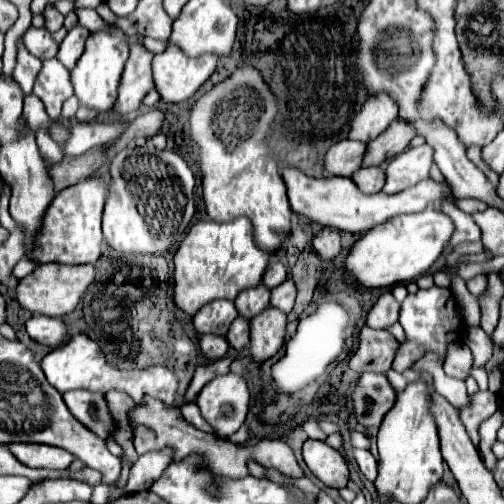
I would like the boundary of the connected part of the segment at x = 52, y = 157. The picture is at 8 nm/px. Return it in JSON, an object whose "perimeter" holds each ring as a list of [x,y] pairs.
{"perimeter":[[[41,128],[39,132],[35,132],[35,138],[37,138],[37,146],[39,146],[41,154],[51,162],[51,166],[53,166],[53,164],[59,164],[59,162],[63,160],[61,148],[51,140],[49,132],[43,132],[43,128]]]}

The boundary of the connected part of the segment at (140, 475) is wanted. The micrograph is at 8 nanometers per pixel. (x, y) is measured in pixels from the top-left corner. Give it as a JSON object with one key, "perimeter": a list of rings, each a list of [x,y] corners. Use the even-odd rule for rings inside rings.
{"perimeter":[[[151,450],[143,454],[131,468],[131,476],[125,484],[125,494],[135,494],[141,490],[149,490],[149,486],[163,474],[163,470],[171,464],[171,450]]]}

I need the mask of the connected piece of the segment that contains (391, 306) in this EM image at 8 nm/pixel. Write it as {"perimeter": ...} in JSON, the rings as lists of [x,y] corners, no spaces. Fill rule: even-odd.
{"perimeter":[[[385,292],[377,298],[373,308],[367,314],[367,326],[371,328],[389,328],[399,318],[399,302],[391,296],[391,292]]]}

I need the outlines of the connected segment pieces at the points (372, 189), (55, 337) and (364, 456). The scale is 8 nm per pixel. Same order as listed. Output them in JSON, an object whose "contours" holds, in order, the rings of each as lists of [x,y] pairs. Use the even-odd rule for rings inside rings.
{"contours":[[[[373,166],[373,168],[359,168],[351,180],[357,184],[357,188],[365,194],[375,194],[375,192],[381,192],[383,184],[385,184],[385,174],[379,166]]],[[[37,314],[27,320],[25,328],[31,340],[49,348],[57,348],[65,340],[65,324],[61,322],[61,318],[49,318],[49,316]]],[[[355,448],[355,460],[357,460],[363,476],[373,482],[375,476],[377,476],[377,460],[373,458],[373,454],[371,454],[369,450],[359,450],[359,448]]]]}

